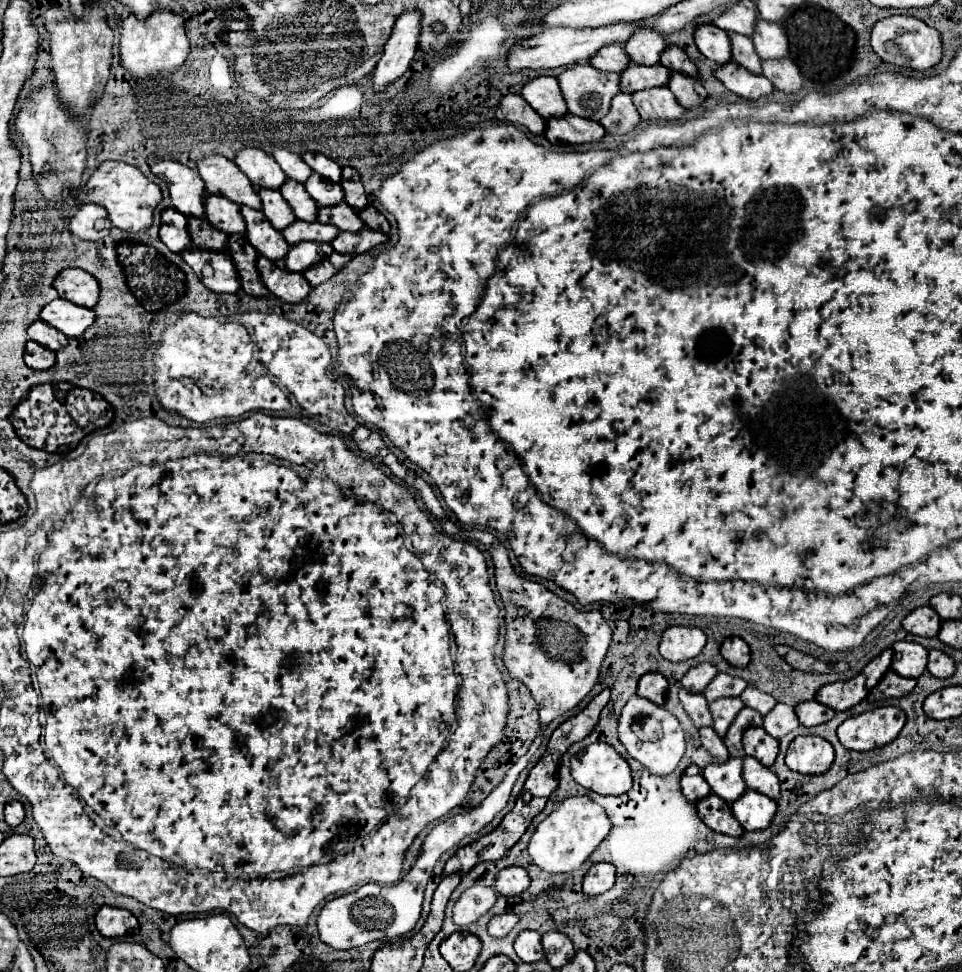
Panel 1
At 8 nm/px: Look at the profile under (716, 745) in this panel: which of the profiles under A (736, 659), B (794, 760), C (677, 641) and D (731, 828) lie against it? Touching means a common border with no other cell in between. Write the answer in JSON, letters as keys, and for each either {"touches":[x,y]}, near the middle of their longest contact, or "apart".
{"A":"apart","B":"apart","C":"apart","D":"apart"}

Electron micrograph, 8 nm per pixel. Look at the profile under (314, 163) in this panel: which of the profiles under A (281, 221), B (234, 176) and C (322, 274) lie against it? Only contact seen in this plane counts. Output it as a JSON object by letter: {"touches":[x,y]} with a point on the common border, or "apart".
{"A":"apart","B":"apart","C":"apart"}

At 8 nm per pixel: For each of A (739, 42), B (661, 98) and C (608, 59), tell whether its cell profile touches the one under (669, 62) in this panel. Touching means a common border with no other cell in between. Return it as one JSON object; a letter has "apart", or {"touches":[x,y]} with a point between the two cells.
{"A":"apart","B":"apart","C":"apart"}

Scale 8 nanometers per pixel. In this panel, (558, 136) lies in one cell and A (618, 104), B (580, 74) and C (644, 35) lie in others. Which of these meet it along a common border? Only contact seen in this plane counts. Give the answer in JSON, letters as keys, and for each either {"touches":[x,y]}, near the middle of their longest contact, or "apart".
{"A":{"touches":[602,127]},"B":{"touches":[583,117]},"C":"apart"}

